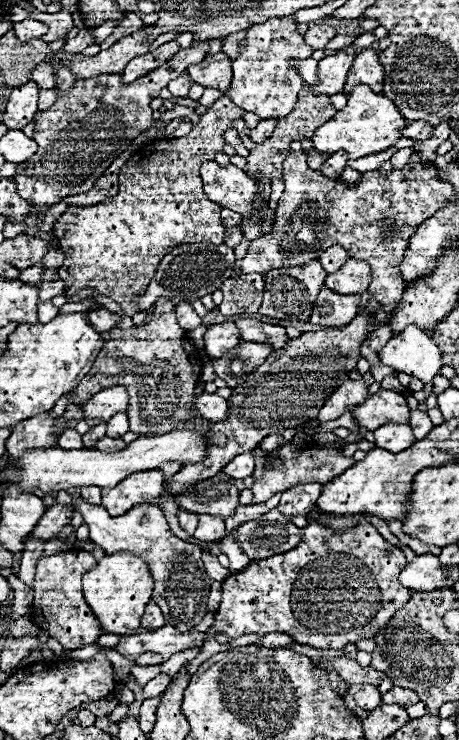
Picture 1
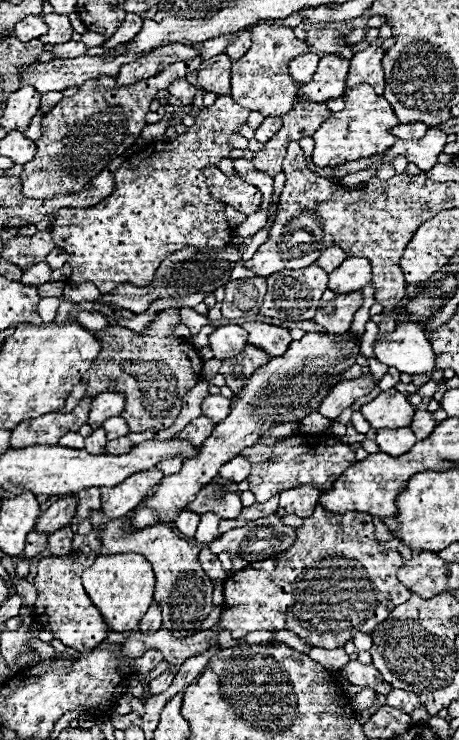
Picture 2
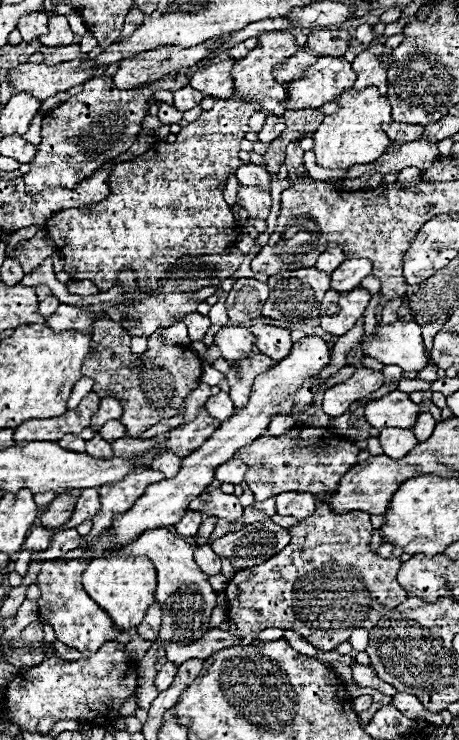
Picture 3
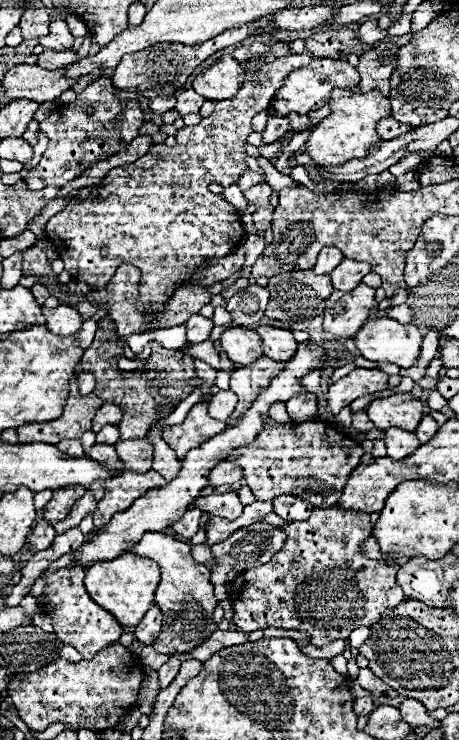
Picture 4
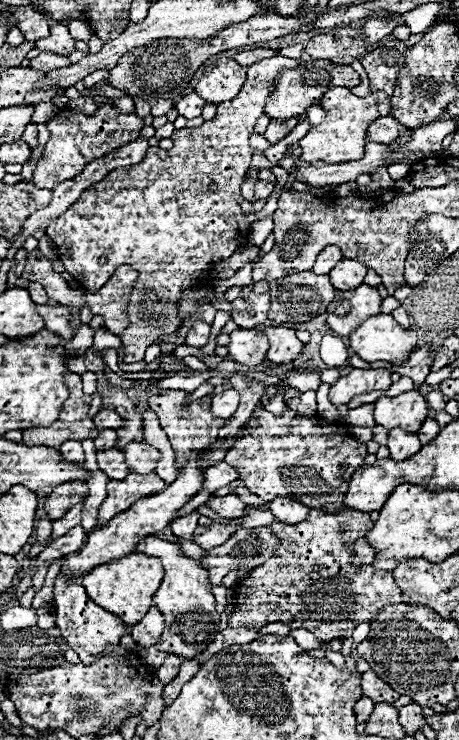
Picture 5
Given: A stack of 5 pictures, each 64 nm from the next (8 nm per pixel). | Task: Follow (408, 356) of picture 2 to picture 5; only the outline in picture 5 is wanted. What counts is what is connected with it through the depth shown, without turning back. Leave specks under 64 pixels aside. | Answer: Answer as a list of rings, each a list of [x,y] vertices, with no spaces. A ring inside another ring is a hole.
[[[378,314],[364,320],[348,336],[348,348],[366,362],[386,360],[402,364],[408,352],[416,350],[416,334],[402,330],[390,314]]]

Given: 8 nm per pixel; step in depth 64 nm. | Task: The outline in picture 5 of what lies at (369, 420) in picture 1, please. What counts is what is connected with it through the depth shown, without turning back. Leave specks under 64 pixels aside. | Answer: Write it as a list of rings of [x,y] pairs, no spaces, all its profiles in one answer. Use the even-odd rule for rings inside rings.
[[[418,390],[404,392],[392,398],[378,398],[374,406],[376,424],[388,430],[400,426],[402,430],[418,432],[422,422],[428,418],[428,402]]]

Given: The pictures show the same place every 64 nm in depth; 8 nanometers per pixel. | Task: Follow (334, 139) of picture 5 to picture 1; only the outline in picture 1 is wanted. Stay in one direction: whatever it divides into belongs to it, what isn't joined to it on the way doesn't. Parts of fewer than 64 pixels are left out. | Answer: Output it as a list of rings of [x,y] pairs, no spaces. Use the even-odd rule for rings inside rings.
[[[360,84],[348,94],[346,108],[336,112],[336,118],[330,118],[328,122],[324,122],[324,126],[316,130],[316,134],[312,136],[312,142],[314,142],[314,150],[320,154],[332,156],[344,150],[350,160],[356,160],[394,146],[404,126],[406,126],[406,120],[386,96],[372,92],[370,86],[366,84]]]

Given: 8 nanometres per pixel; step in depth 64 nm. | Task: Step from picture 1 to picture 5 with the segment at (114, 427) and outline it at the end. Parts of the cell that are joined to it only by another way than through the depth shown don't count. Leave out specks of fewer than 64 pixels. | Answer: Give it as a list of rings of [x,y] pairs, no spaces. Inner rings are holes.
[[[102,430],[98,438],[94,438],[94,448],[96,450],[110,450],[114,448],[116,442],[116,430]]]

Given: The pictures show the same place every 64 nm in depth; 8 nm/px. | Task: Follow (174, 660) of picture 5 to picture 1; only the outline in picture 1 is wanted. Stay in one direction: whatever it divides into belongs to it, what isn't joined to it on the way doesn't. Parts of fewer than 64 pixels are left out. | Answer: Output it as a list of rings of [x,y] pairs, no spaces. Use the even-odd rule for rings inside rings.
[[[168,674],[156,676],[154,680],[150,680],[150,682],[144,686],[144,696],[146,696],[146,698],[160,696],[160,694],[168,688],[168,682],[172,682],[172,676],[168,676]]]

